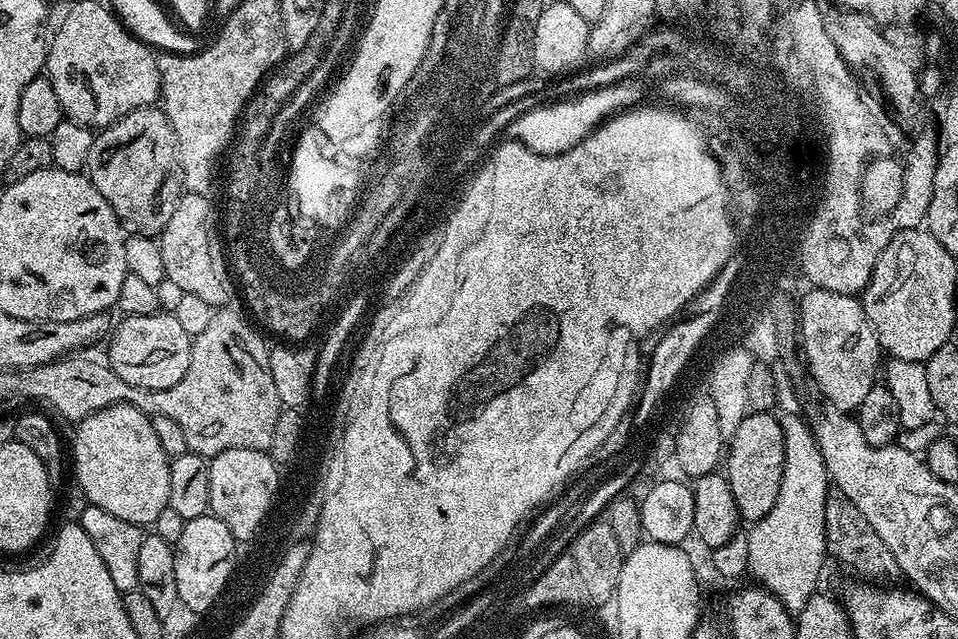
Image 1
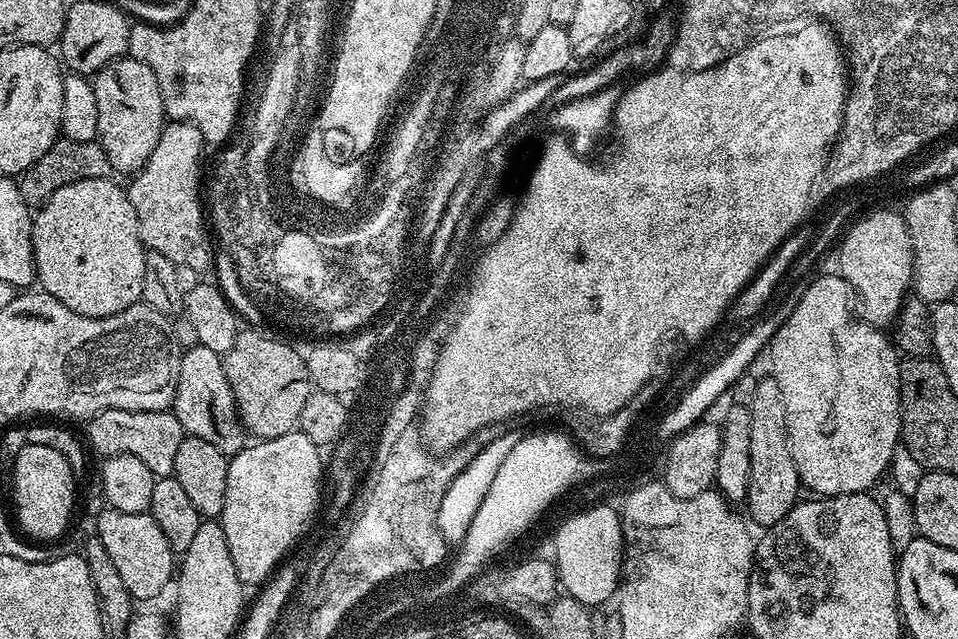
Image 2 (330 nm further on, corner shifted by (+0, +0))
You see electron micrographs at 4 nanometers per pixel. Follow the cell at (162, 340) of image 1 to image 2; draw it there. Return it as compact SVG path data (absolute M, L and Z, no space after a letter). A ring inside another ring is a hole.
M196 344L181 355L176 393L170 410L178 422L182 422L187 435L202 438L202 442L210 442L210 446L218 446L224 456L234 458L246 446L246 433L236 415L236 399L226 378L221 353Z

